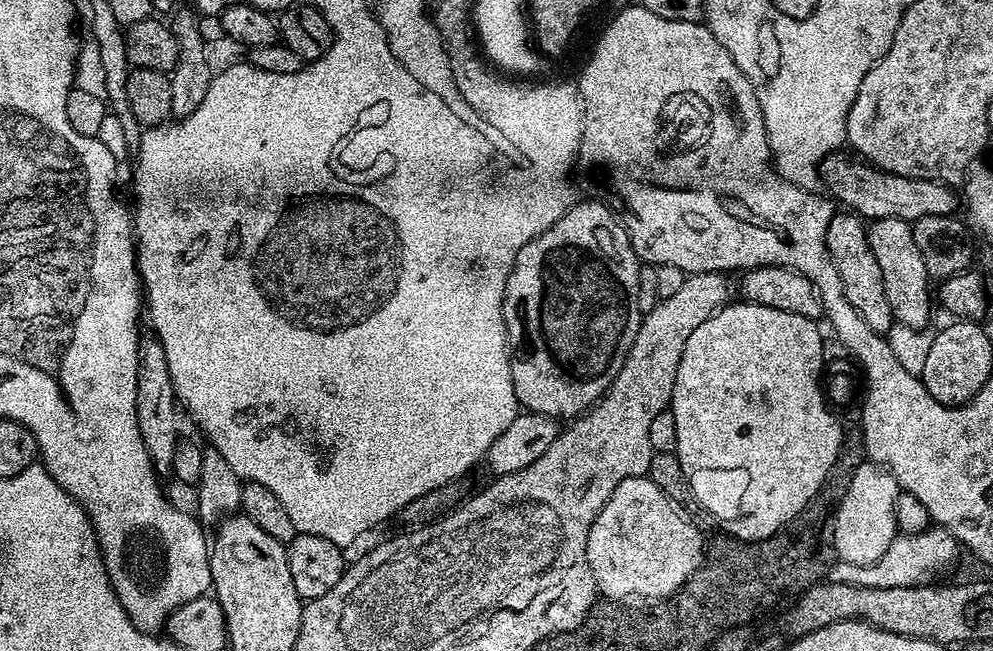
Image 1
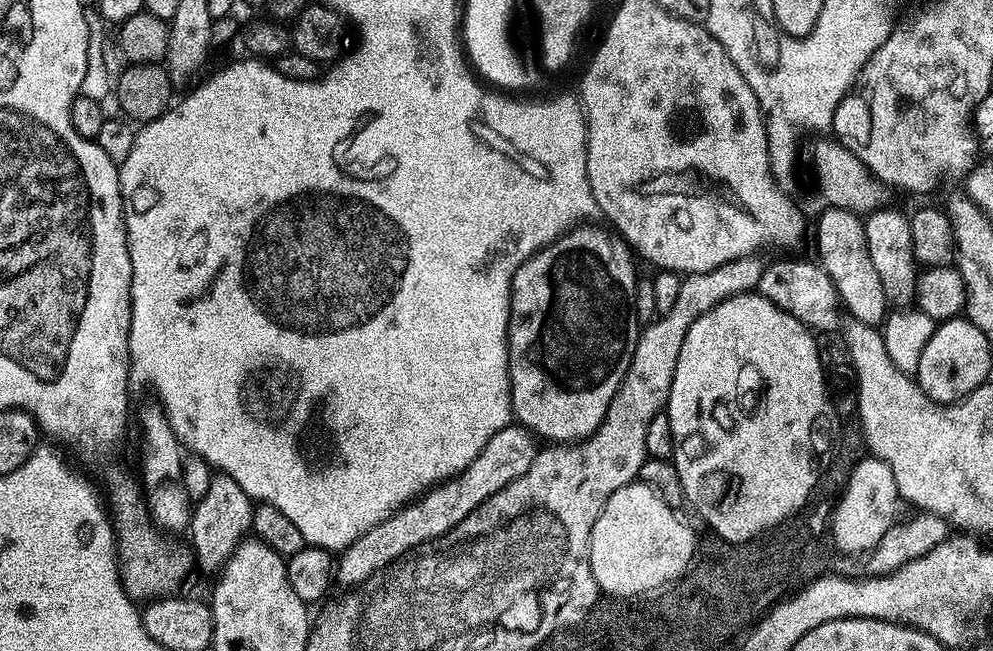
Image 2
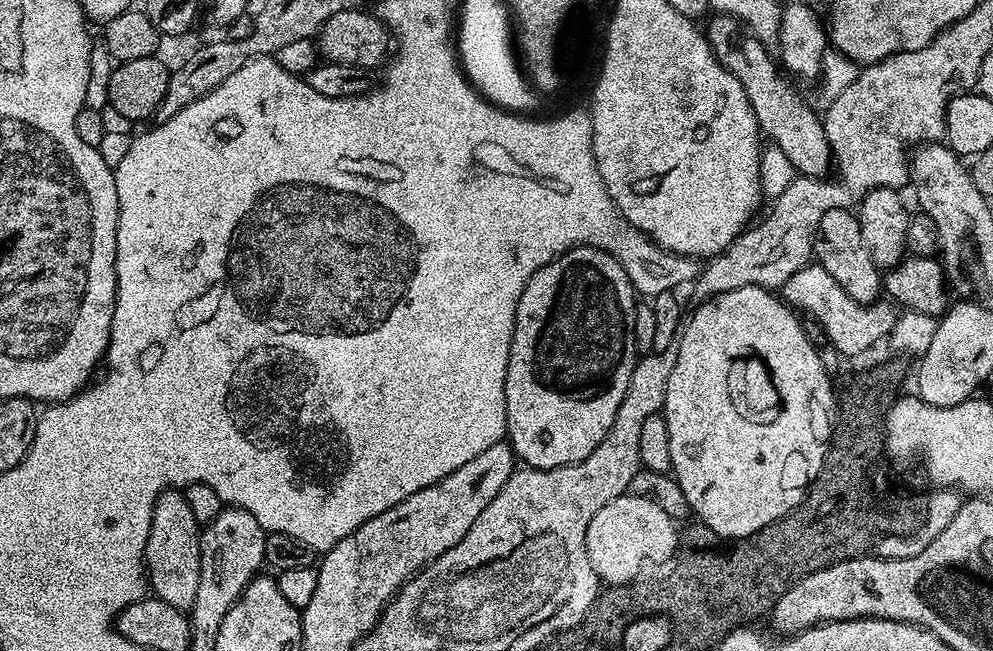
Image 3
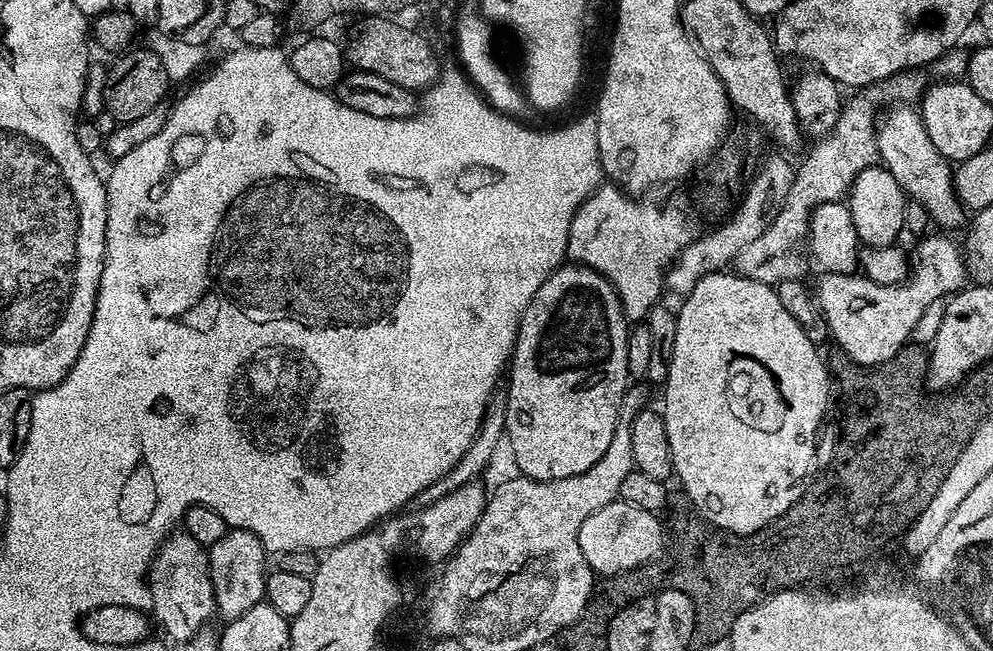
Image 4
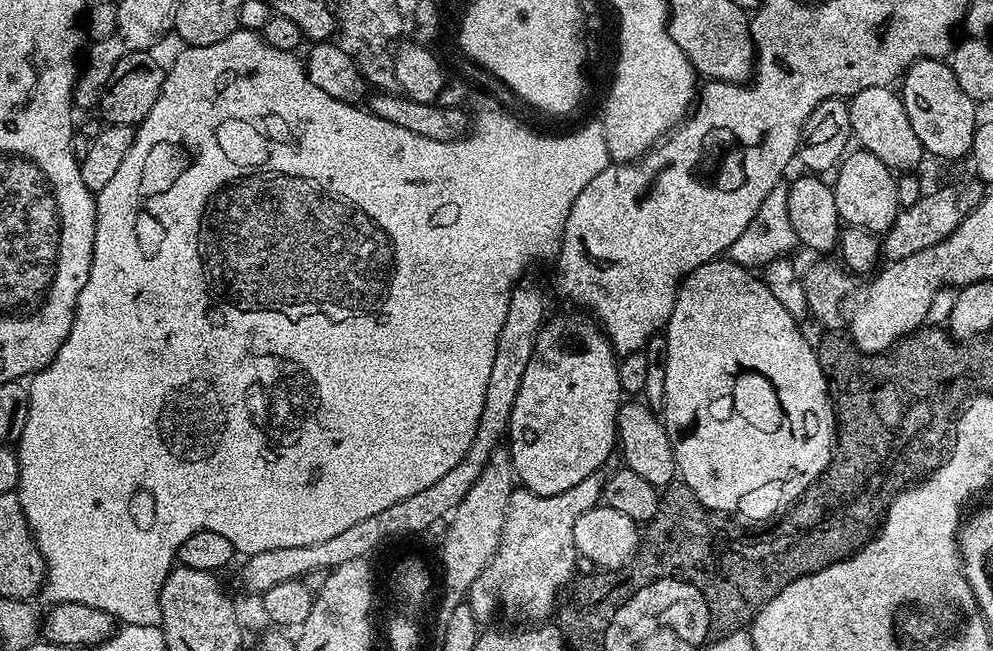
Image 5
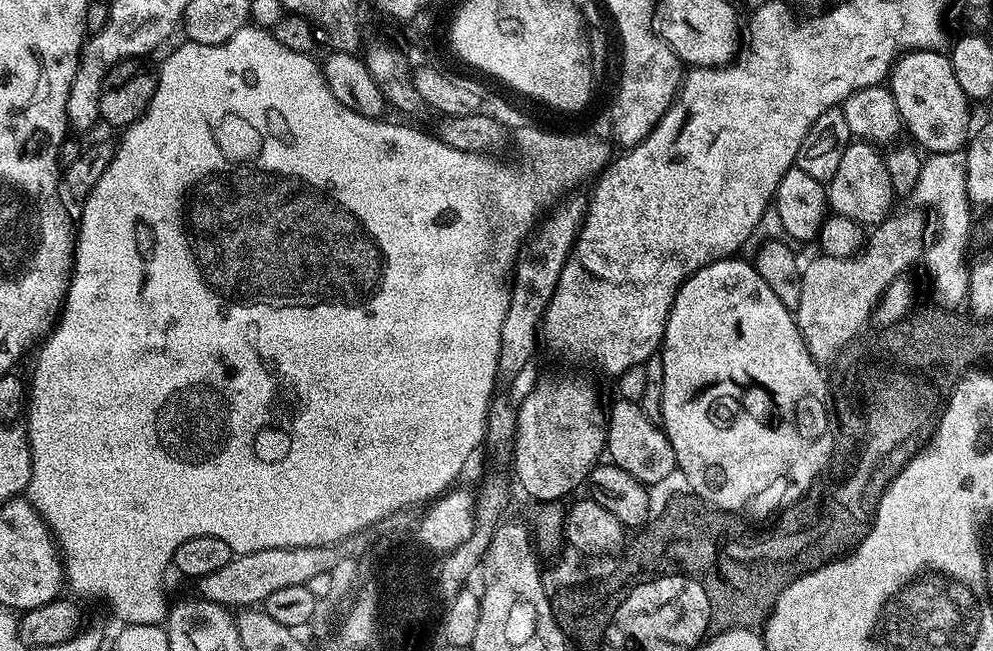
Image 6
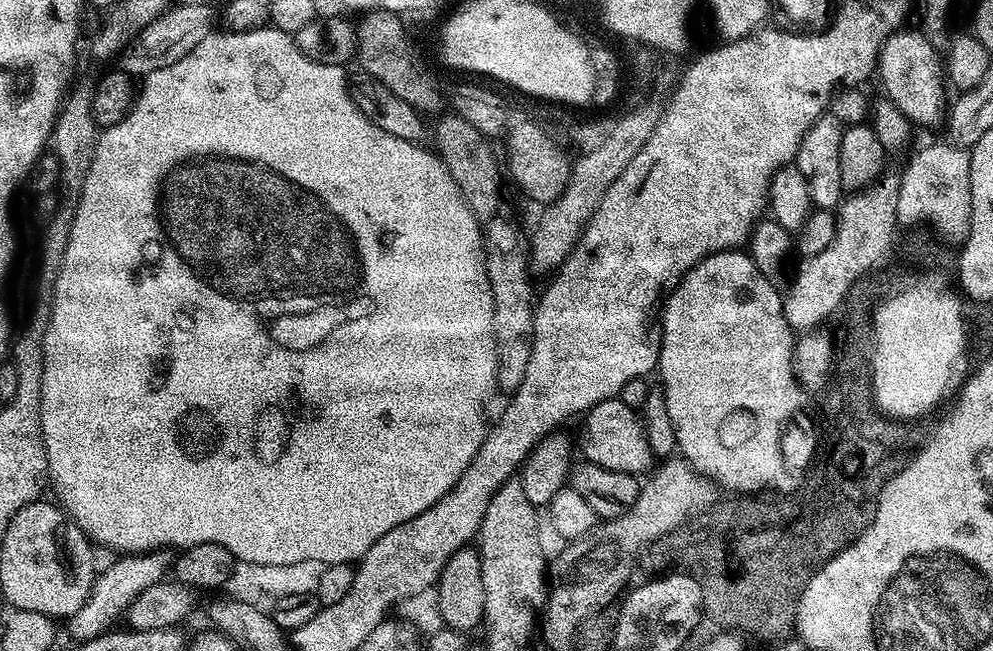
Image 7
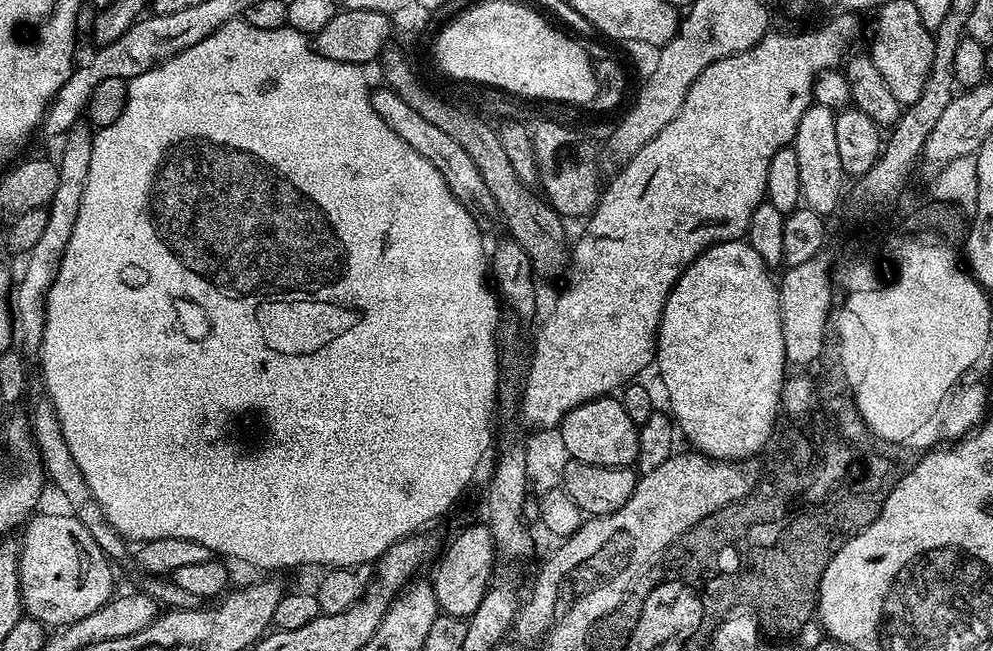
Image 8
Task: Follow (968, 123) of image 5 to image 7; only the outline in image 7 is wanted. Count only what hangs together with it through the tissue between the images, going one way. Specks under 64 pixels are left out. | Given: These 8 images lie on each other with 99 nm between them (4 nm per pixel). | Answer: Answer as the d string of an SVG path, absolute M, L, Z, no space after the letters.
M897 30L880 47L878 77L884 83L883 95L894 106L898 106L898 110L902 110L902 114L906 114L913 125L936 124L939 120L941 123L946 116L946 68L942 63L941 53L940 56L936 53L935 46L927 40L929 37L923 31L904 31Z

